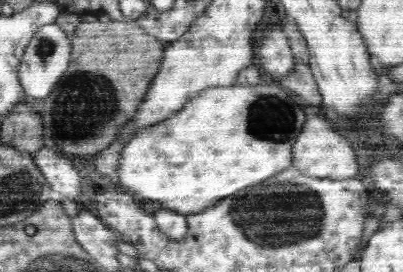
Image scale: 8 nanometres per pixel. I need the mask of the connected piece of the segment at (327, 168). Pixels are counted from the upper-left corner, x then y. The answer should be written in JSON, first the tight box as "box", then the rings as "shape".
{"box":[292,116,357,180],"shape":[[[306,116],[305,124],[292,148],[292,166],[301,174],[313,178],[343,180],[357,176],[355,147],[333,126],[333,122],[323,116]]]}

